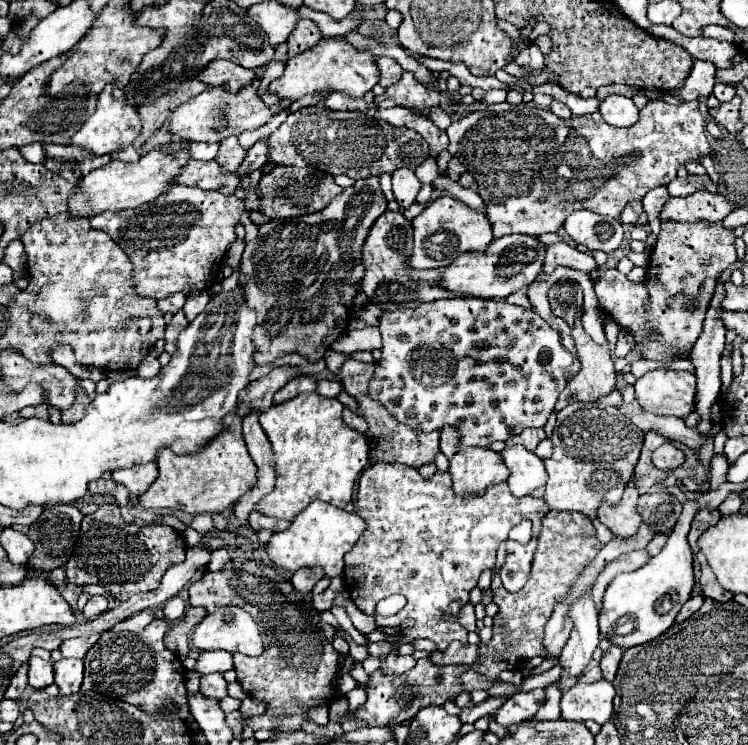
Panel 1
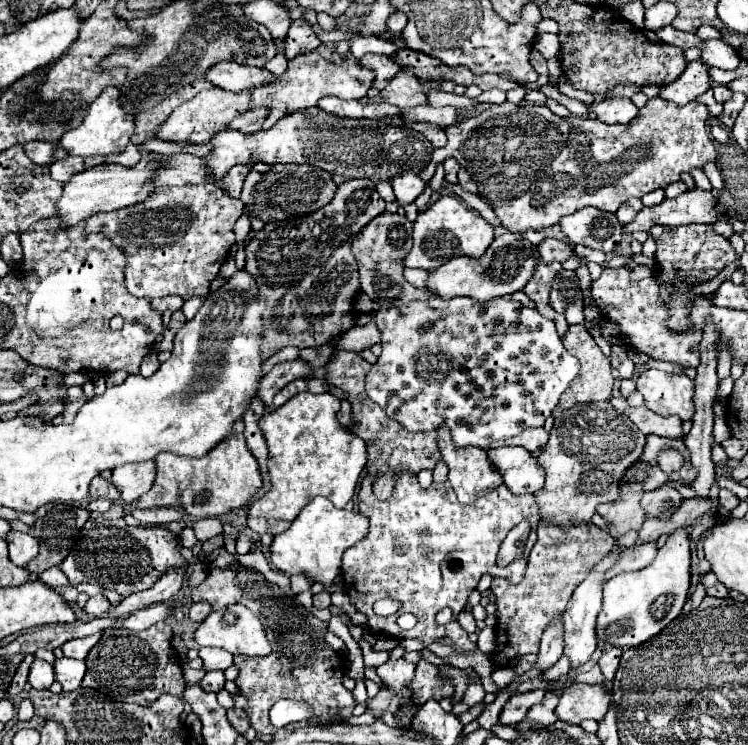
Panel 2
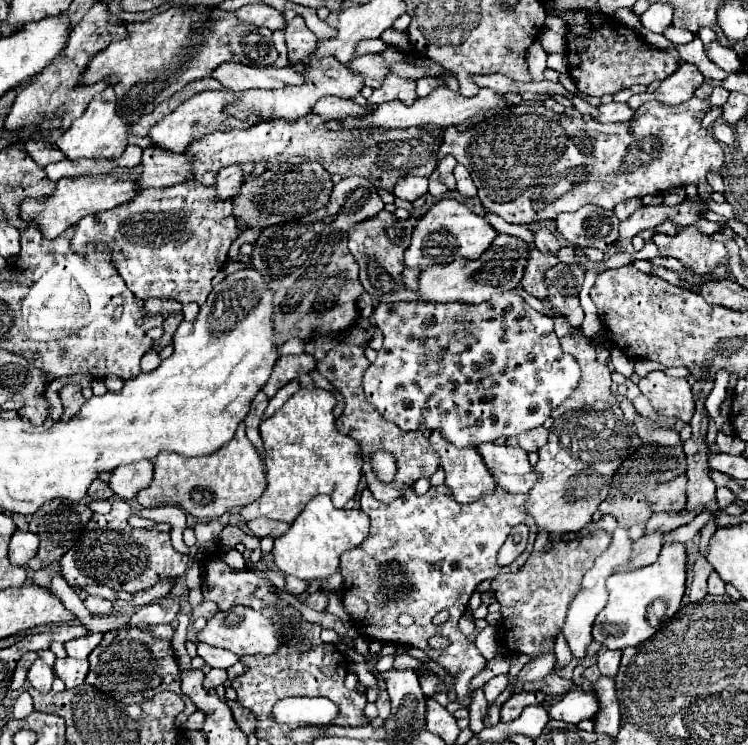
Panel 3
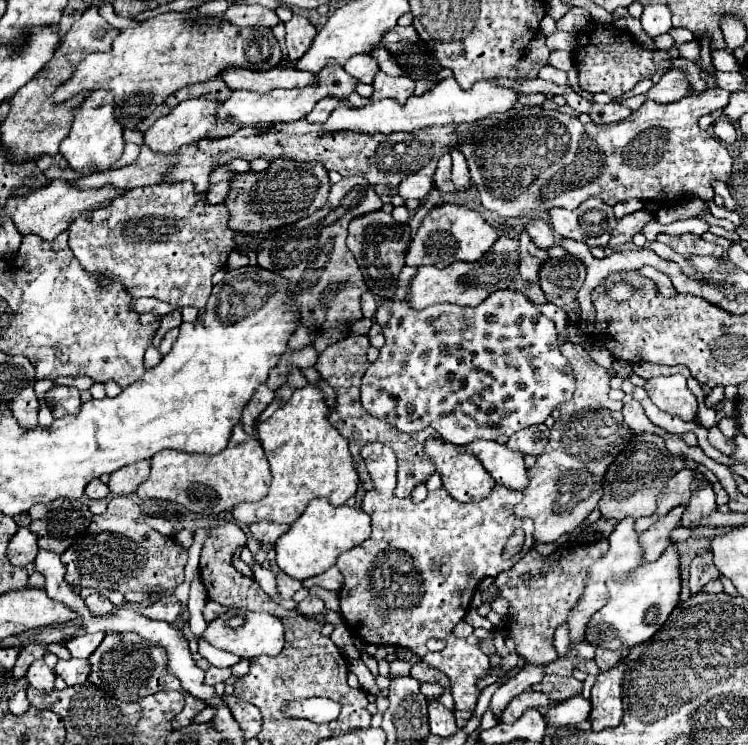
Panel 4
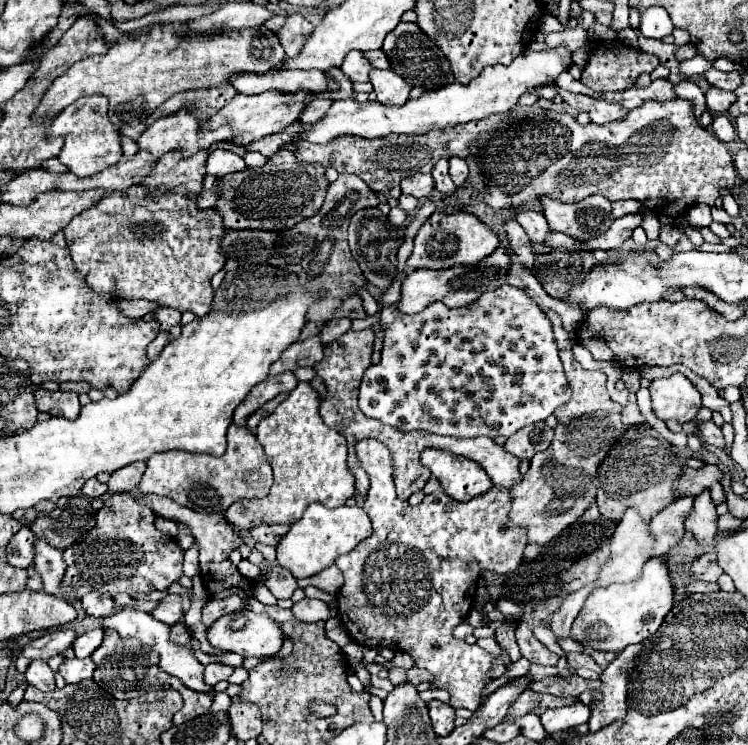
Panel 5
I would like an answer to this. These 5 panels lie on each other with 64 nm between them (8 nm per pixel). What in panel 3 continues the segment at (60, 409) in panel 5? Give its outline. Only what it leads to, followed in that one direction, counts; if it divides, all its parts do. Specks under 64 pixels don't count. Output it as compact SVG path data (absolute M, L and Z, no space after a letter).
M68 384L60 390L60 398L64 404L64 420L70 420L82 408L82 388L76 384Z

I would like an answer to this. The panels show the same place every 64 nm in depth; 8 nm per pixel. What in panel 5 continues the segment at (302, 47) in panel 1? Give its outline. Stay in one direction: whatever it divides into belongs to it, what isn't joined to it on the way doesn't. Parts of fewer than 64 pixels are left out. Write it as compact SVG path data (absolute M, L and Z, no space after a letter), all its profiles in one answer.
M290 14L286 18L284 28L278 32L278 40L286 50L288 58L294 58L300 54L306 38L314 32L314 26L302 16L302 14Z

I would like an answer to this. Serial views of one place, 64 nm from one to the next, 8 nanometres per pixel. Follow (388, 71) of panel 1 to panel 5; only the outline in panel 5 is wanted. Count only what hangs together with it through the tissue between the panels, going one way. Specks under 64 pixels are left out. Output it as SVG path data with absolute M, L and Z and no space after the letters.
M358 50L350 52L342 64L342 72L352 80L352 82L368 82L368 74L372 70L372 64L366 60L366 56Z

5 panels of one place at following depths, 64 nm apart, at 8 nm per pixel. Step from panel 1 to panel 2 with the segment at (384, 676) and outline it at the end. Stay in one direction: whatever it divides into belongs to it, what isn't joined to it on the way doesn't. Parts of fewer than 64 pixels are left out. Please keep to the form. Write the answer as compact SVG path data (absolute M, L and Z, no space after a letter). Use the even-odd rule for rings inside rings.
M420 660L416 664L416 672L414 672L414 680L410 680L408 684L410 688L410 698L416 704L426 704L428 700L436 700L440 702L442 698L452 698L454 696L454 684L450 678L444 678L440 684L440 676L438 676L438 668L428 664L426 660ZM382 684L380 692L366 704L366 708L374 718L382 718L386 712L396 714L402 708L402 696L394 694L386 684Z

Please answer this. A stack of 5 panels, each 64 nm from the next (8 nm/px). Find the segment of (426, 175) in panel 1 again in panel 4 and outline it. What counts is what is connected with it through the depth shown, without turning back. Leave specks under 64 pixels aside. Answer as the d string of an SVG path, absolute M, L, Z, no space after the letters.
M710 88L702 94L692 94L692 96L686 96L682 98L680 102L674 102L674 104L658 104L658 102L644 102L638 110L632 112L630 118L618 122L618 124L594 124L594 122L588 122L588 124L582 124L576 116L568 116L564 112L558 112L558 110L544 110L542 106L522 106L520 102L516 102L514 108L508 110L508 118L500 120L498 124L486 128L484 132L480 134L474 134L470 138L466 138L462 144L458 144L454 150L462 152L464 158L466 158L466 164L470 168L470 174L472 174L472 182L476 184L478 192L480 192L480 202L484 208L496 212L498 216L502 218L542 218L544 214L548 214L552 208L566 208L566 210L574 210L578 208L584 200L588 198L600 198L604 204L608 206L614 206L618 202L626 202L626 200L632 200L632 198L640 198L640 200L656 200L656 202L666 202L666 200L680 200L680 196L688 196L688 194L696 194L700 196L702 200L712 200L714 198L714 190L710 186L710 180L712 178L718 178L718 180L730 180L730 170L732 170L732 158L728 154L728 150L722 146L722 142L718 142L718 138L710 136L708 132L700 130L698 128L698 120L704 116L704 114L710 114L714 110L722 110L726 108L728 104L728 98L730 98L730 92L722 90L722 88Z

